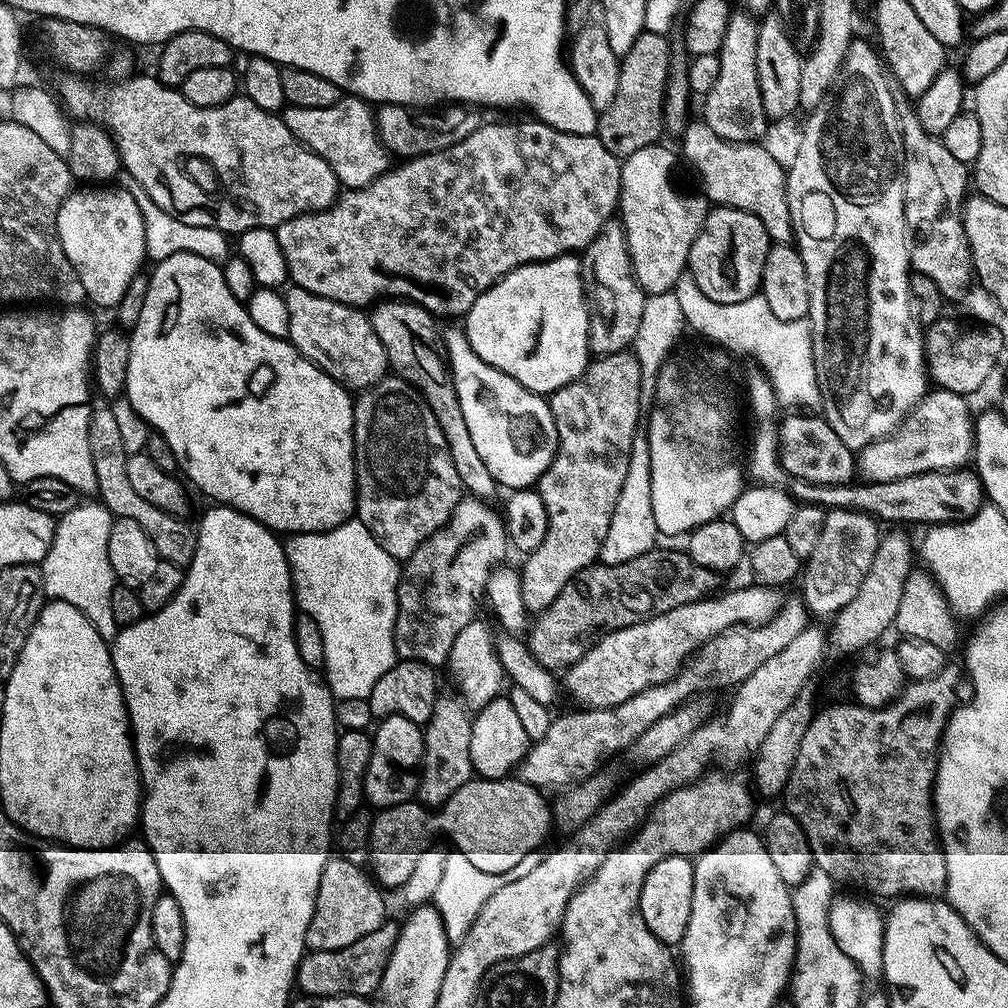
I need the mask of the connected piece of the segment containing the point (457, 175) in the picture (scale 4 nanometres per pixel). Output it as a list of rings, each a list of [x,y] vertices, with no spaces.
[[[527,118],[521,124],[488,124],[481,123],[470,138],[462,138],[454,146],[446,150],[438,150],[434,154],[413,156],[405,159],[397,166],[389,167],[374,182],[364,188],[344,190],[337,195],[333,204],[320,212],[304,212],[301,216],[290,218],[274,229],[278,238],[278,246],[286,256],[289,281],[302,290],[310,290],[310,294],[318,294],[322,298],[336,300],[340,304],[353,306],[372,306],[381,298],[399,298],[411,300],[413,304],[422,306],[433,316],[463,317],[474,306],[476,299],[490,286],[494,286],[510,270],[523,264],[533,264],[549,260],[555,256],[583,253],[585,248],[598,238],[602,226],[617,215],[620,206],[620,165],[621,157],[610,154],[606,146],[594,134],[579,136],[551,128],[548,124],[535,118]]]

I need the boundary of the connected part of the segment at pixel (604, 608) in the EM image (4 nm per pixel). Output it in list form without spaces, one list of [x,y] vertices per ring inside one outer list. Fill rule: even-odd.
[[[662,548],[630,558],[630,562],[597,562],[583,568],[565,586],[562,594],[558,594],[558,598],[554,598],[554,602],[550,602],[550,606],[546,606],[546,610],[531,621],[526,643],[532,656],[542,662],[542,666],[567,670],[578,663],[603,636],[609,636],[614,630],[641,624],[658,614],[666,614],[666,610],[674,610],[690,602],[707,600],[721,587],[721,573],[698,566],[687,551]]]

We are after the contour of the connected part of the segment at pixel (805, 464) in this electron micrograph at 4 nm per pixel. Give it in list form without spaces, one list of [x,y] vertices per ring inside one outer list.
[[[800,414],[804,416],[788,416],[779,421],[778,424],[778,458],[780,459],[780,465],[784,467],[785,473],[792,480],[804,480],[807,484],[846,484],[849,483],[857,475],[858,469],[856,467],[856,456],[854,455],[853,449],[846,446],[846,442],[842,442],[842,438],[838,438],[838,434],[834,434],[834,430],[828,425],[828,421],[824,419],[823,415],[820,414]]]

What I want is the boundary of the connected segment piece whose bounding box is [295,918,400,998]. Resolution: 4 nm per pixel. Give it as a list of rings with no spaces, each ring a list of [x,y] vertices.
[[[388,918],[382,926],[378,926],[378,930],[366,934],[366,938],[358,938],[358,942],[350,946],[342,946],[342,950],[305,951],[296,971],[295,987],[299,991],[301,988],[304,996],[371,997],[382,982],[382,974],[386,974],[399,933],[400,924]]]

